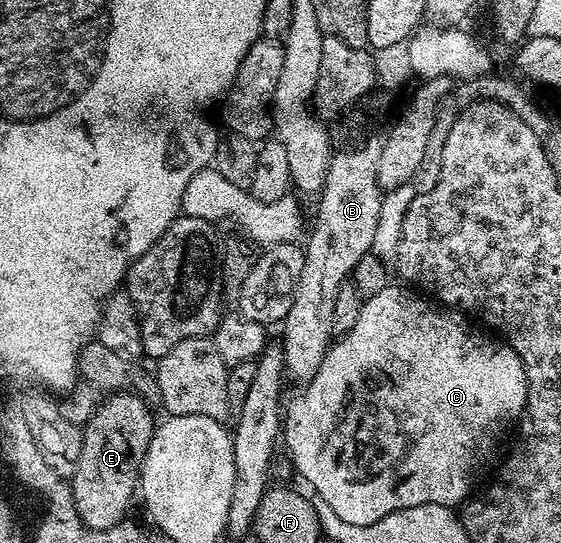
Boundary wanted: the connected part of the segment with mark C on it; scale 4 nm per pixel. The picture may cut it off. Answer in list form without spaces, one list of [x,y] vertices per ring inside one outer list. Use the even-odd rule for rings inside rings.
[[[385,287],[379,294],[362,303],[359,322],[355,322],[355,326],[351,326],[347,335],[340,337],[325,353],[317,373],[302,387],[305,389],[294,398],[293,405],[290,408],[288,405],[287,419],[283,424],[283,448],[289,451],[298,474],[321,495],[320,503],[322,505],[325,503],[324,507],[328,511],[339,514],[339,518],[349,520],[352,524],[377,522],[379,518],[395,510],[420,504],[434,504],[436,500],[455,500],[459,504],[465,497],[467,478],[471,478],[473,471],[481,465],[483,454],[489,453],[491,438],[504,435],[499,423],[515,420],[514,413],[521,409],[523,391],[529,387],[523,362],[508,344],[504,342],[496,344],[491,337],[476,332],[465,321],[467,316],[464,311],[454,310],[449,306],[438,307],[424,295],[405,288]]]

